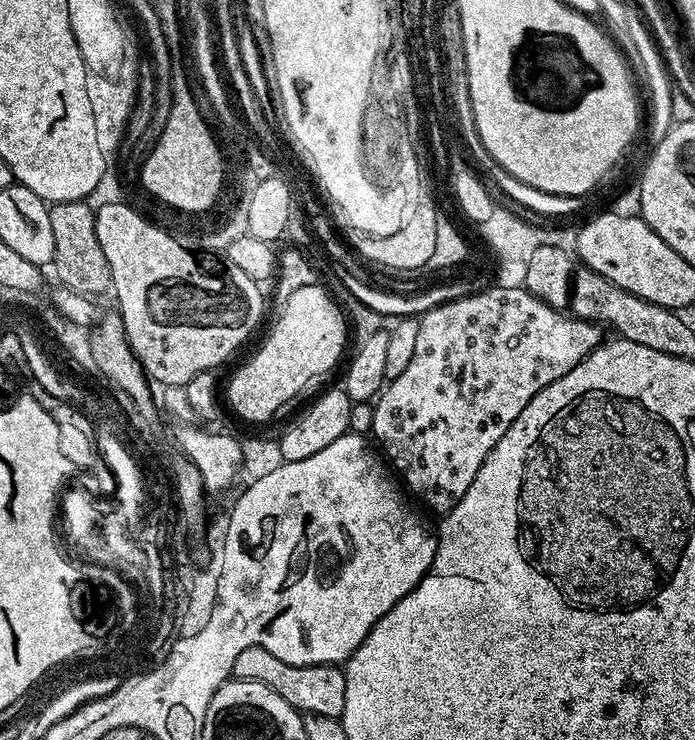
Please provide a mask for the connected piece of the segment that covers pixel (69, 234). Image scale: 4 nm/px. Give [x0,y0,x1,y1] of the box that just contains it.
[51,200,112,298]

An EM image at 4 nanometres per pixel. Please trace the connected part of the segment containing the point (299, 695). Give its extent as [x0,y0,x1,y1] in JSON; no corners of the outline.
[232,646,346,720]

